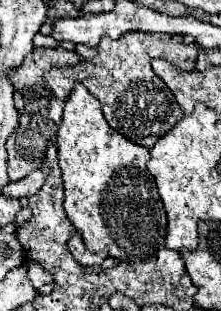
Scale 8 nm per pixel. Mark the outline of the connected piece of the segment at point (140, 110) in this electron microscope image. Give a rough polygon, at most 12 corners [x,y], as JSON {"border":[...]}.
{"border":[[104,35],[96,57],[50,69],[66,101],[82,83],[112,129],[152,147],[182,117],[150,67],[194,69],[174,35]]}

